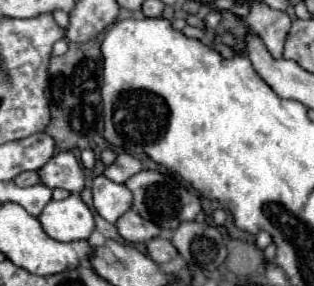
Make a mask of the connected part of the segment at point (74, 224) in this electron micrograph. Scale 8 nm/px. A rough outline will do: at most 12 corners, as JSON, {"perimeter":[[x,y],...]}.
{"perimeter":[[81,196],[51,200],[39,214],[61,242],[87,240],[95,220]]}

